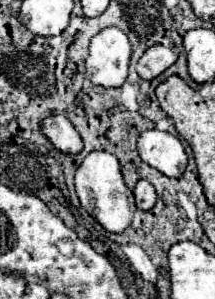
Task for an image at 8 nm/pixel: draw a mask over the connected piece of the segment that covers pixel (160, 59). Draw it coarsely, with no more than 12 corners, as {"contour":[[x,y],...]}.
{"contour":[[154,45],[140,57],[142,79],[158,77],[178,59],[174,47]]}

